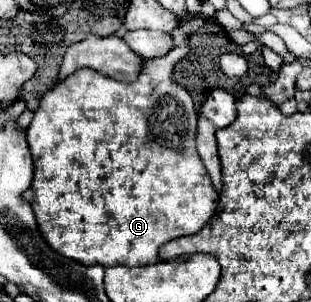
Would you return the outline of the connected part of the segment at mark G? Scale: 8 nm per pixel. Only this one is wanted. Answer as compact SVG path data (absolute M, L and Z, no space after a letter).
M183 43L177 49L171 49L169 55L165 57L155 57L155 59L145 59L141 73L137 77L137 81L133 83L121 83L115 79L109 79L93 69L79 69L77 73L69 75L65 81L57 83L53 89L49 89L49 93L45 93L45 97L39 103L39 109L33 115L31 125L27 127L25 135L27 135L27 143L29 143L29 151L33 157L33 165L35 165L35 177L31 187L23 193L23 199L31 203L35 217L37 217L37 225L45 237L45 241L63 257L75 259L83 265L93 265L99 263L103 267L113 267L113 265L127 265L127 267L143 267L143 265L153 265L157 263L157 251L163 243L183 237L183 235L193 235L197 231L203 229L203 225L213 217L213 213L217 211L217 193L213 189L211 177L207 175L207 169L195 149L195 135L197 135L197 121L199 121L199 113L193 105L191 95L173 81L173 67L177 63L177 59L183 59L189 55L189 45Z

